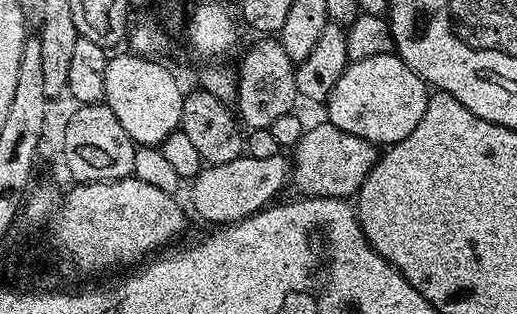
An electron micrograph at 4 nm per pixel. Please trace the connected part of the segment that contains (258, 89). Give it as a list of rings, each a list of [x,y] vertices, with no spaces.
[[[261,37],[241,59],[237,73],[236,114],[246,128],[268,127],[283,113],[293,111],[299,96],[295,89],[295,65],[283,50],[280,38]]]

